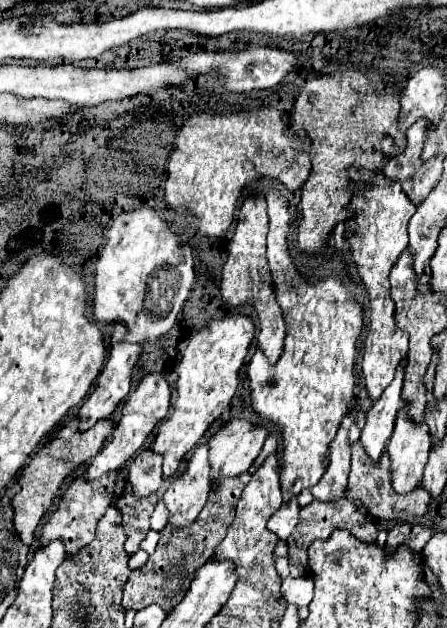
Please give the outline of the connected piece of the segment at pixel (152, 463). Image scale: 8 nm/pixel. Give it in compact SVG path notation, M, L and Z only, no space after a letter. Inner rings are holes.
M152 449L140 451L130 465L128 483L138 497L156 493L162 485L162 455L154 453Z

